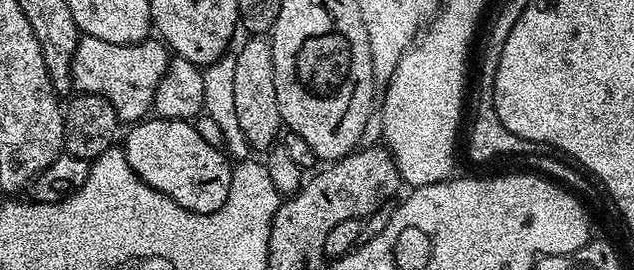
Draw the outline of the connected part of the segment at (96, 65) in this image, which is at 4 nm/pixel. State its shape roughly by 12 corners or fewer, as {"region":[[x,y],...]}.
{"region":[[83,35],[76,92],[100,95],[120,121],[152,110],[168,48],[151,37]]}

